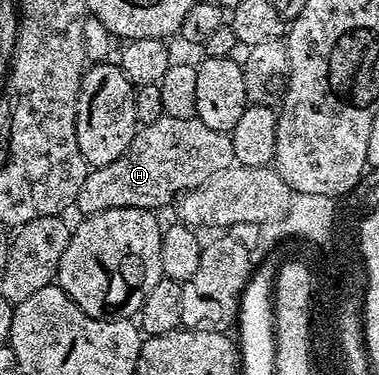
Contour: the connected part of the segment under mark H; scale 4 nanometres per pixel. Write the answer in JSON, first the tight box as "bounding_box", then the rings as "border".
{"bounding_box":[75,115,234,215],"border":[[[162,115],[155,119],[155,123],[147,123],[138,128],[127,151],[123,151],[123,155],[119,155],[115,163],[90,168],[87,179],[83,179],[83,187],[79,187],[75,209],[76,212],[81,212],[81,215],[102,213],[112,209],[161,211],[164,205],[172,206],[182,193],[198,189],[219,171],[234,164],[234,161],[233,138],[229,133],[211,131],[211,127],[207,127],[207,123],[200,121],[197,116],[191,119],[175,119]]]}

